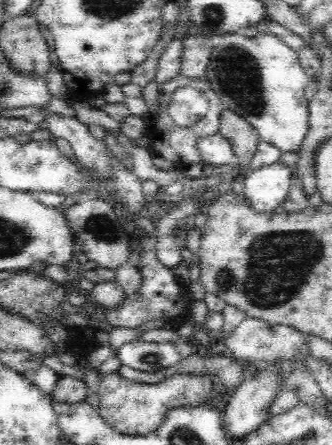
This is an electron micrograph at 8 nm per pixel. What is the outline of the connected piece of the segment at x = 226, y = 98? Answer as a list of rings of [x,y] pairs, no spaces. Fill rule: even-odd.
[[[262,27],[259,34],[251,38],[233,32],[217,33],[204,77],[216,92],[224,108],[249,121],[261,141],[276,146],[283,153],[298,152],[308,133],[309,100],[304,97],[304,90],[312,78],[301,67],[297,53],[277,36],[263,31]]]

